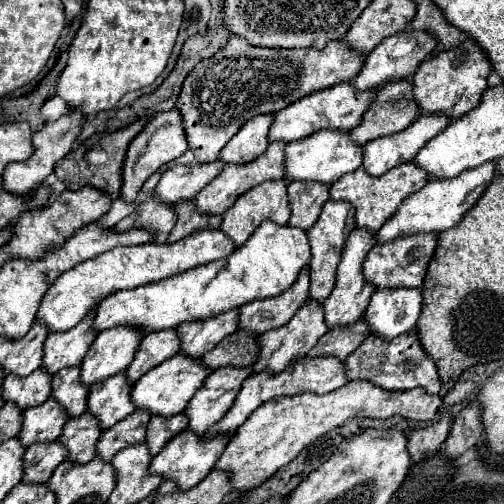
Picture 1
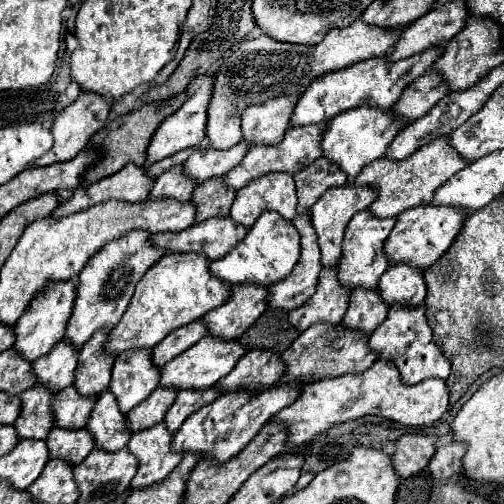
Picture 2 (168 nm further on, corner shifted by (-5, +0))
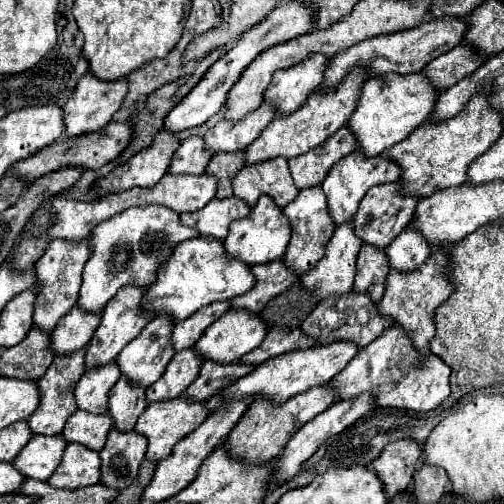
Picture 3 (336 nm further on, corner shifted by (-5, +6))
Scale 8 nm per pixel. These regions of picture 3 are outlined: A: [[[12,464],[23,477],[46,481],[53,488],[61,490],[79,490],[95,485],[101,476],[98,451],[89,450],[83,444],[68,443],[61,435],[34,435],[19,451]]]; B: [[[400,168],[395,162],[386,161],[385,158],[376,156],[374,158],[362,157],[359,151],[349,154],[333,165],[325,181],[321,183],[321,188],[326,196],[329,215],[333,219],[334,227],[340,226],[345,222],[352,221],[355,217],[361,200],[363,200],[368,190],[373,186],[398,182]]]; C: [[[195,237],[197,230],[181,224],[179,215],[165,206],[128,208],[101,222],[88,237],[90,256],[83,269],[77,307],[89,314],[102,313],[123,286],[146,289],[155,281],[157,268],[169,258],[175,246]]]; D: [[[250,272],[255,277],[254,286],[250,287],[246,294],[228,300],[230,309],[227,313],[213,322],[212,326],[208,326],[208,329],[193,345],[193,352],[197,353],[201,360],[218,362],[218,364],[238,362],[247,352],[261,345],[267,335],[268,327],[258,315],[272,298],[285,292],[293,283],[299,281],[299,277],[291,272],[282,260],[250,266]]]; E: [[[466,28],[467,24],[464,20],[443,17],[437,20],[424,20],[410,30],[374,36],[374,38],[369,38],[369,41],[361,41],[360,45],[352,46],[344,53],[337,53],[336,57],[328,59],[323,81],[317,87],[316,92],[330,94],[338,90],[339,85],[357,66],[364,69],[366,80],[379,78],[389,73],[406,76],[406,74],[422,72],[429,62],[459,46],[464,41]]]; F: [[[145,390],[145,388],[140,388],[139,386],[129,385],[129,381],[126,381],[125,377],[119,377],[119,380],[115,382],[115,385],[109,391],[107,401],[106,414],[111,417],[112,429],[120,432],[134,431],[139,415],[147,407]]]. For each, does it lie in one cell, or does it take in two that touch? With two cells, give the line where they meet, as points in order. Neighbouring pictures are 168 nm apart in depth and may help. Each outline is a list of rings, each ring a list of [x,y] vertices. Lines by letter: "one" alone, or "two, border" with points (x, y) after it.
A: two, border (68, 443), (64, 448), (59, 464), (46, 481)
B: one
C: one
D: two, border (230, 309), (243, 309), (257, 315)
E: one
F: one

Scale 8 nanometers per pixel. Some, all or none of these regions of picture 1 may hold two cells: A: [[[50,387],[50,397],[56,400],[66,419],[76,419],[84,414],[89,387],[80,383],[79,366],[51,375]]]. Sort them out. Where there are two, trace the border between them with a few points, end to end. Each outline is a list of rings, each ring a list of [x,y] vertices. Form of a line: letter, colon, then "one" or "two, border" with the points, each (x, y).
A: one

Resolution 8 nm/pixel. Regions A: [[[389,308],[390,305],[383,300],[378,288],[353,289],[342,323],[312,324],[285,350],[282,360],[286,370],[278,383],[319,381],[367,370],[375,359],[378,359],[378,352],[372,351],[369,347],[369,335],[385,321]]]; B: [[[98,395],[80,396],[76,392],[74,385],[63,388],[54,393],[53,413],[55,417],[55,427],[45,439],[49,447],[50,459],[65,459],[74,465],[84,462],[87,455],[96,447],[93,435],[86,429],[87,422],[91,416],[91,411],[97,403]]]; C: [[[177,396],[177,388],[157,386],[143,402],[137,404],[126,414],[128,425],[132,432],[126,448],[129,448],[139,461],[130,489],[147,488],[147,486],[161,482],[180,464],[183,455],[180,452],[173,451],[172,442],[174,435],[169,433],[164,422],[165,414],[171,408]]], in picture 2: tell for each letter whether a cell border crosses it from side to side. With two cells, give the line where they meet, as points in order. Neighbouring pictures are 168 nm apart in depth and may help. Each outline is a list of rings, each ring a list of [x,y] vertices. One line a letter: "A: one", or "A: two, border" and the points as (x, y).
A: two, border (341, 323), (354, 327), (368, 335)
B: two, border (55, 427), (67, 429), (85, 428)
C: two, border (163, 421), (158, 421), (152, 426), (132, 432)

